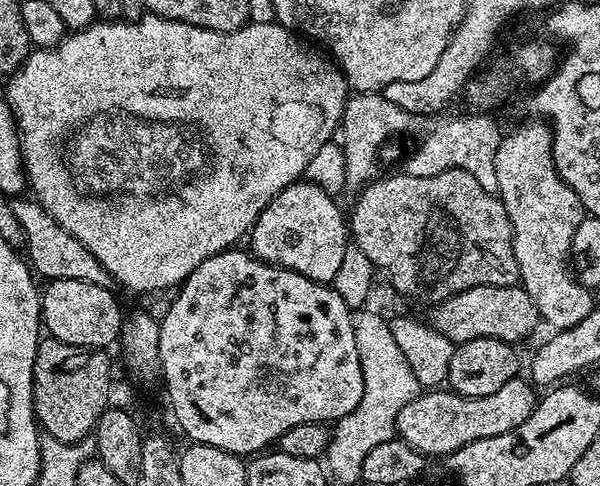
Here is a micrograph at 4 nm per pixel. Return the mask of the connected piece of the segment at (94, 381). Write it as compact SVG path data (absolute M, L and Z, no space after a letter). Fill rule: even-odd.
M41 339L34 358L34 416L41 425L56 424L58 442L77 444L93 435L98 418L109 407L112 364L104 350L70 346L61 340ZM44 423L44 424L43 424Z

